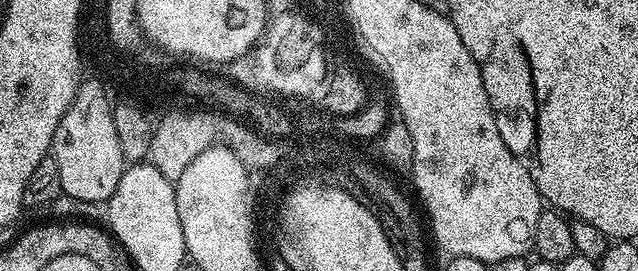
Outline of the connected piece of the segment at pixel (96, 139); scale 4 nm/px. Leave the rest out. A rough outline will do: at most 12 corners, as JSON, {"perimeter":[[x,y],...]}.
{"perimeter":[[78,86],[53,136],[62,194],[108,202],[127,168],[114,102]]}

